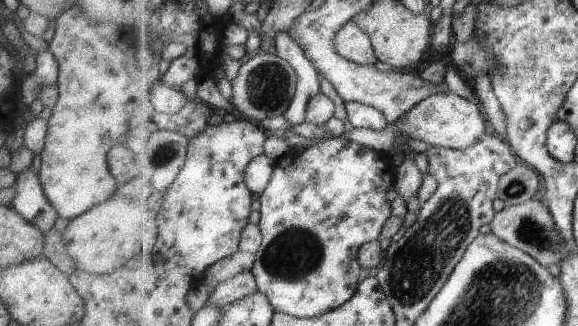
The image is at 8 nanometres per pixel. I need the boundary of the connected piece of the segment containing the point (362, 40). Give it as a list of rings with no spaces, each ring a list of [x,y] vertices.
[[[354,19],[349,20],[336,32],[334,42],[338,54],[352,63],[375,66],[378,62],[370,35],[366,30],[362,30]]]

